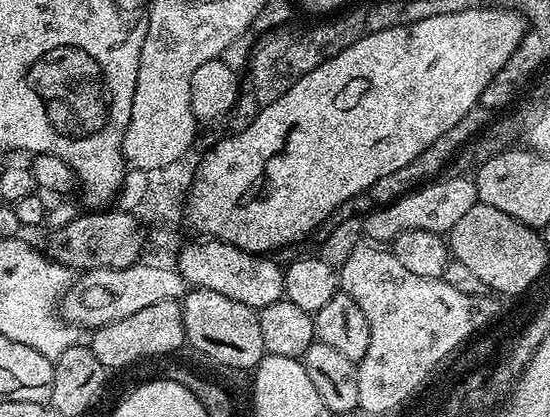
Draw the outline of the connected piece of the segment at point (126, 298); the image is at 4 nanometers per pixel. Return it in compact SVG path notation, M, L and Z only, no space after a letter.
M144 261L125 268L86 270L80 277L80 281L79 278L77 281L79 292L75 291L68 298L70 301L67 317L70 322L76 324L86 323L89 329L125 319L128 315L133 315L154 303L180 300L189 289L178 271L157 270L156 267L147 266Z

